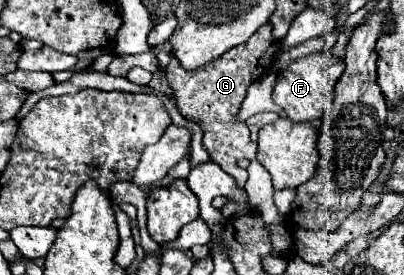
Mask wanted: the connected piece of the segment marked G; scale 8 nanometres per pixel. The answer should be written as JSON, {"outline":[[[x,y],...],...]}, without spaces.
{"outline":[[[266,22],[256,30],[256,34],[248,42],[228,50],[218,60],[208,62],[198,70],[192,72],[184,70],[176,58],[172,58],[166,68],[166,78],[170,88],[174,90],[176,106],[180,114],[186,118],[200,120],[206,126],[208,132],[204,134],[204,146],[212,154],[212,160],[220,164],[220,168],[226,170],[228,174],[238,172],[236,166],[238,160],[256,158],[256,142],[250,140],[248,126],[244,122],[238,122],[236,116],[242,100],[246,98],[246,88],[274,66],[278,52],[280,52],[280,44],[272,36],[270,22]]]}

